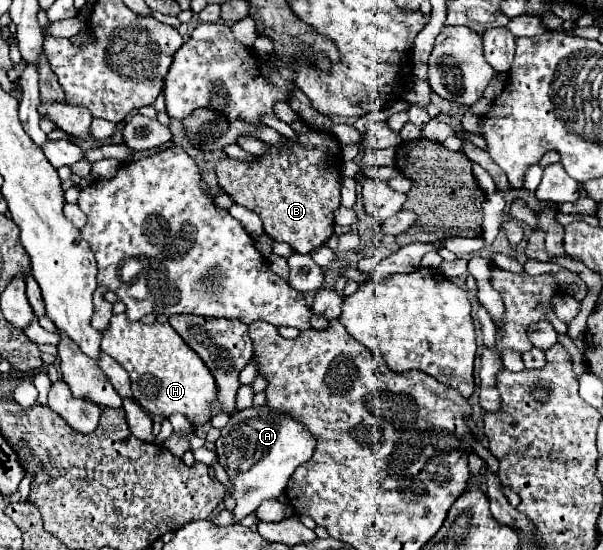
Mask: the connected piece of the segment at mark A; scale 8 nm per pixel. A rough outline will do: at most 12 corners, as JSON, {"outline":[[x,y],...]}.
{"outline":[[267,407],[233,413],[215,451],[235,517],[277,499],[315,439]]}

